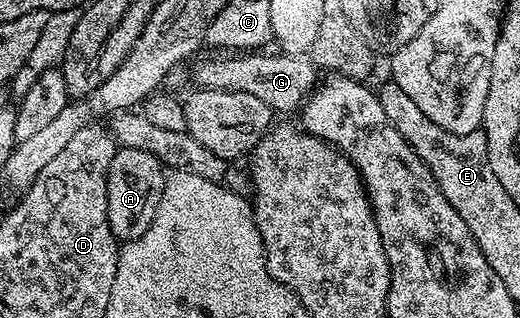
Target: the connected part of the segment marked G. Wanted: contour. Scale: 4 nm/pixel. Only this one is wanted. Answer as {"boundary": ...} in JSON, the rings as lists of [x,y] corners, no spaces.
{"boundary":[[[221,54],[218,60],[205,60],[193,70],[194,85],[207,90],[246,92],[273,109],[274,113],[296,113],[319,83],[319,69],[305,56],[265,56],[269,54]]]}

